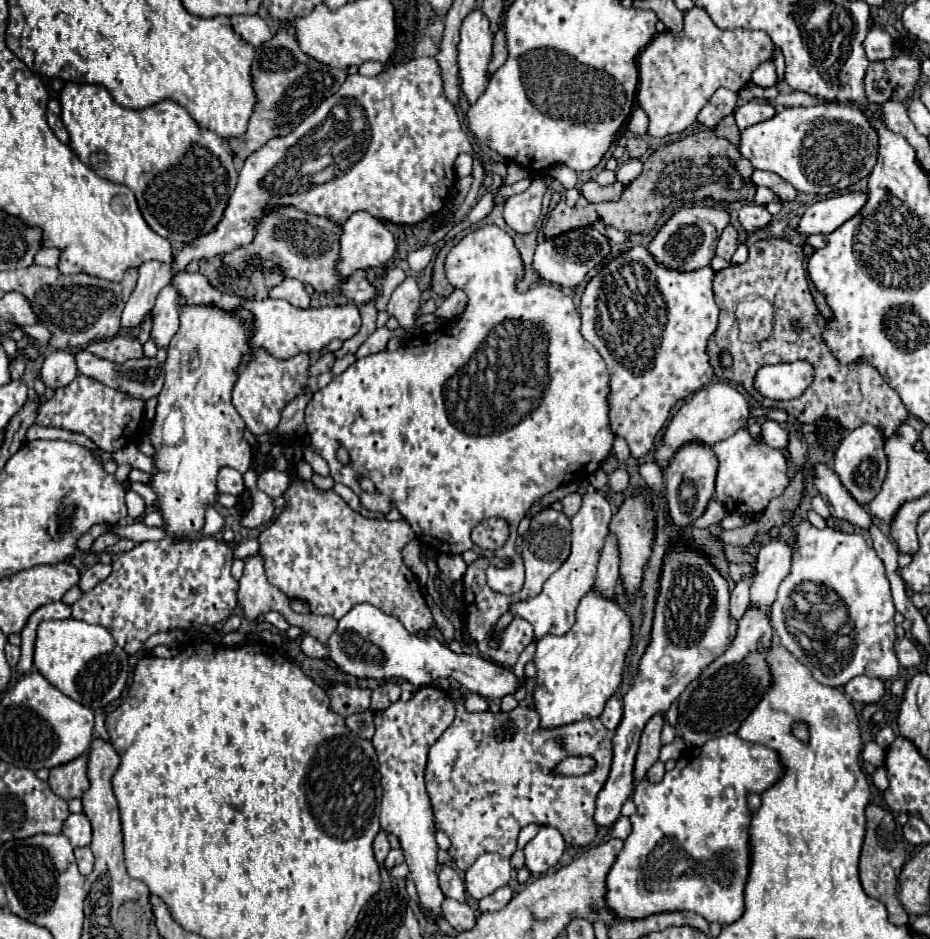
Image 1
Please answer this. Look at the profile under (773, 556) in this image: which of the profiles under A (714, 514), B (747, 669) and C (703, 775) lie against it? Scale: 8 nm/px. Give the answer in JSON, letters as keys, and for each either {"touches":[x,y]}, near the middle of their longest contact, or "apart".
{"A":"apart","B":{"touches":[758,610]},"C":"apart"}

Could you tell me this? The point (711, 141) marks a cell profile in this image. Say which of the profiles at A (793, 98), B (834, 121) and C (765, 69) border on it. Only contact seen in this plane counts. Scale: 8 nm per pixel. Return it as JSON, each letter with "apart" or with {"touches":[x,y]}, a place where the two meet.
{"A":"apart","B":{"touches":[740,152]},"C":"apart"}

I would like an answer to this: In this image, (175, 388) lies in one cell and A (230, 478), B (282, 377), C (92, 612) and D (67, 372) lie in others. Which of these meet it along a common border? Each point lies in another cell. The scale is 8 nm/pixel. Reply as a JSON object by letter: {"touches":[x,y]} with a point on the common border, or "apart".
{"A":{"touches":[219,471]},"B":{"touches":[231,399]},"C":{"touches":[183,535]},"D":"apart"}

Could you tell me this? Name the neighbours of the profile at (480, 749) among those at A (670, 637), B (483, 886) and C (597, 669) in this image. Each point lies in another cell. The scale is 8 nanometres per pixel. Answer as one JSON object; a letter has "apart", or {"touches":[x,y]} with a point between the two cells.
{"A":{"touches":[605,781]},"B":{"touches":[486,852]},"C":{"touches":[562,724]}}

